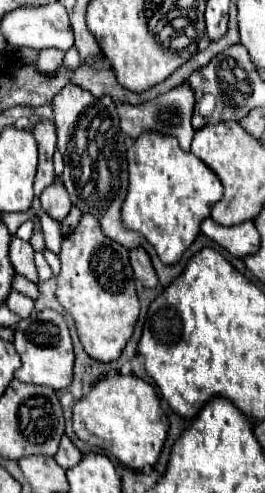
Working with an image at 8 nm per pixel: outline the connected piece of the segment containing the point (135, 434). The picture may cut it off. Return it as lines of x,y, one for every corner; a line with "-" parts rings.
115,374
95,382
91,392
73,406
73,428
83,442
103,448
123,466
141,470
143,466
153,466
157,462
167,438
169,420
163,414
159,396
151,384
133,374

